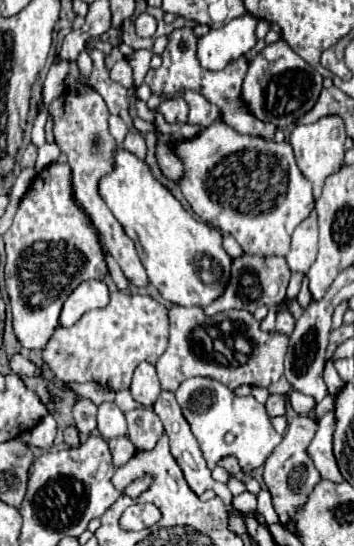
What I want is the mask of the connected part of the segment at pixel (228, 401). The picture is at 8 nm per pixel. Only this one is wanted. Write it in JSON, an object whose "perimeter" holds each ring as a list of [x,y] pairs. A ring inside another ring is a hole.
{"perimeter":[[[192,377],[186,379],[178,391],[176,401],[182,409],[184,419],[190,423],[192,433],[202,449],[202,455],[210,469],[216,467],[218,459],[226,455],[236,455],[244,473],[252,473],[262,467],[274,447],[282,441],[270,423],[270,417],[262,403],[258,403],[252,395],[238,397],[226,385],[210,377]]]}

